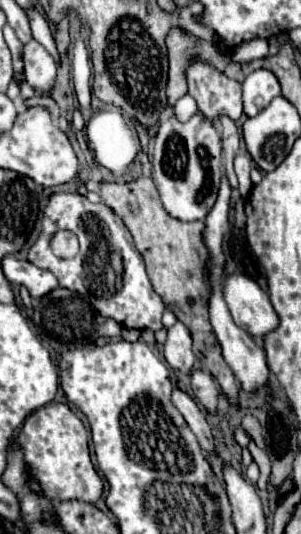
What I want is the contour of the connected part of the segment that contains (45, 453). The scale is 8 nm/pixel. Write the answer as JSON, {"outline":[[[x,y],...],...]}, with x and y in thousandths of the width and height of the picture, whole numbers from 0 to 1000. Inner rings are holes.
{"outline":[[[156,755],[110,770],[83,785],[56,826],[76,837],[90,871],[116,878],[116,890],[163,934],[256,934],[282,942],[316,942],[336,931],[342,904],[316,886],[296,856],[296,807],[216,755]]]}

